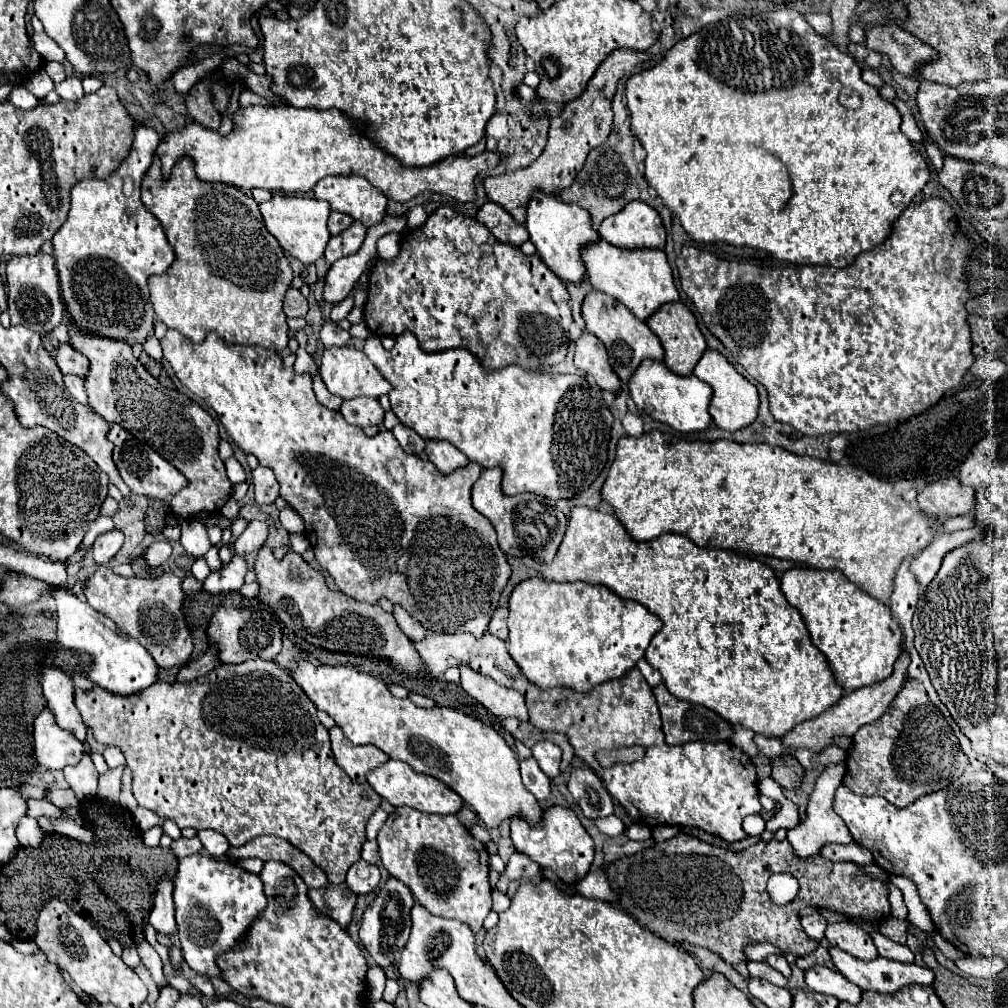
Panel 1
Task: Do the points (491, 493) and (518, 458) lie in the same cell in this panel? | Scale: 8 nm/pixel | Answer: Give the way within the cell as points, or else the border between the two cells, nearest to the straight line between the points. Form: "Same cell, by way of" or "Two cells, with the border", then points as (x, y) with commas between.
Two cells, with the border (483, 468), (497, 467), (502, 469), (501, 488), (506, 495), (514, 496), (535, 493), (540, 497), (556, 501)

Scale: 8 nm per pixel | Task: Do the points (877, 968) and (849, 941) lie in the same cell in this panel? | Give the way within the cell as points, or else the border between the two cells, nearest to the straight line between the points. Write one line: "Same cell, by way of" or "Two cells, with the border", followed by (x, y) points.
Two cells, with the border (826, 944), (835, 945), (847, 951), (856, 959), (871, 961), (879, 956)

